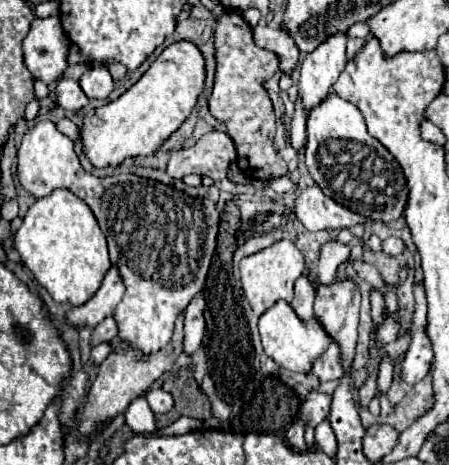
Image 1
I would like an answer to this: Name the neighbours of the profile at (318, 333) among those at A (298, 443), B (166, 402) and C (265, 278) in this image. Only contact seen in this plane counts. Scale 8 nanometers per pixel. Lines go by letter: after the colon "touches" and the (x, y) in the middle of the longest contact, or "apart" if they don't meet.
A: apart
B: apart
C: touches (272, 305)

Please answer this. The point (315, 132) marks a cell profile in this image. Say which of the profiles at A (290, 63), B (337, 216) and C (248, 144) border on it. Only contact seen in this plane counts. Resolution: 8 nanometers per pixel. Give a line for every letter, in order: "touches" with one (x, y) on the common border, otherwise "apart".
A: apart
B: touches (340, 203)
C: apart

